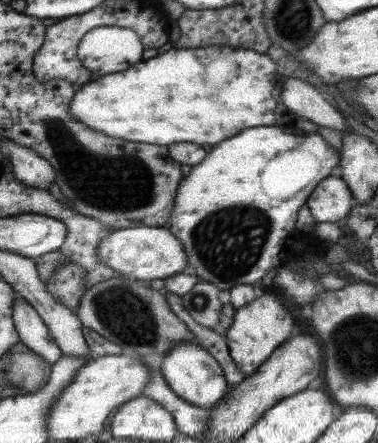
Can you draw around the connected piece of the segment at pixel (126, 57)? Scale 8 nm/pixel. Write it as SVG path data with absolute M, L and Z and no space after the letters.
M97 27L81 39L78 58L93 78L98 78L134 67L144 60L144 50L141 37L133 29Z

